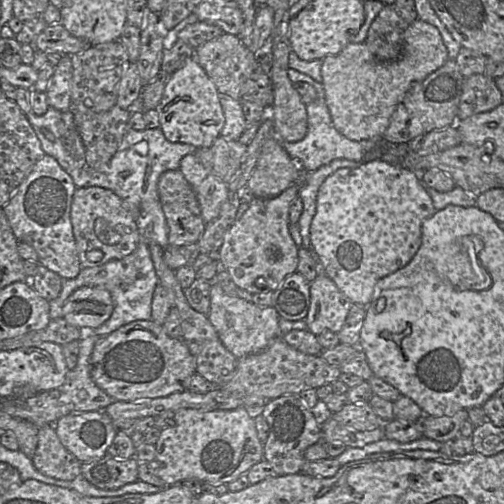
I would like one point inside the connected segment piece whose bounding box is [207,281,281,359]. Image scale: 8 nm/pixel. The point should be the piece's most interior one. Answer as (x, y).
(243, 327)

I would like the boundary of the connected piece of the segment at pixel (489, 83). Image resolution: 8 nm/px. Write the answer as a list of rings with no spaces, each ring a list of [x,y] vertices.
[[[485,73],[471,75],[464,78],[457,120],[491,111],[502,102],[502,94],[493,78]]]

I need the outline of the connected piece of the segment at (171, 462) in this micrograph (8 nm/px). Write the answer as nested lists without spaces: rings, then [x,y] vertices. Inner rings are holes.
[[[179,409],[174,414],[174,425],[162,429],[155,444],[157,476],[168,486],[187,480],[228,484],[263,460],[263,445],[250,409]]]

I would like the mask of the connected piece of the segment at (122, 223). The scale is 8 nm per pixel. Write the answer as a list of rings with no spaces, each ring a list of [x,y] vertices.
[[[76,188],[70,219],[82,268],[99,267],[111,260],[122,259],[134,252],[140,242],[140,233],[133,216],[122,199],[106,188]]]

